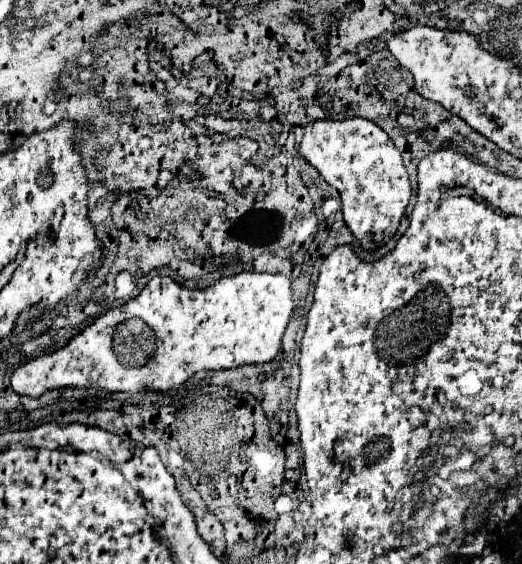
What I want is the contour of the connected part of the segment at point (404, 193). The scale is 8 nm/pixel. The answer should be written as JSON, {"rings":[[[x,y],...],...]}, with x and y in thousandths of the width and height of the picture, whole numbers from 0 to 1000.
{"rings":[[[674,207],[674,211],[605,211],[582,225],[582,239],[575,250],[575,271],[579,278],[602,293],[613,310],[648,335],[655,349],[655,378],[659,392],[670,402],[670,410],[690,424],[690,434],[697,441],[720,441],[743,427],[774,381],[774,371],[785,356],[785,317],[778,307],[778,296],[770,289],[770,275],[751,254],[751,246],[728,229],[716,215],[697,207]]]}

